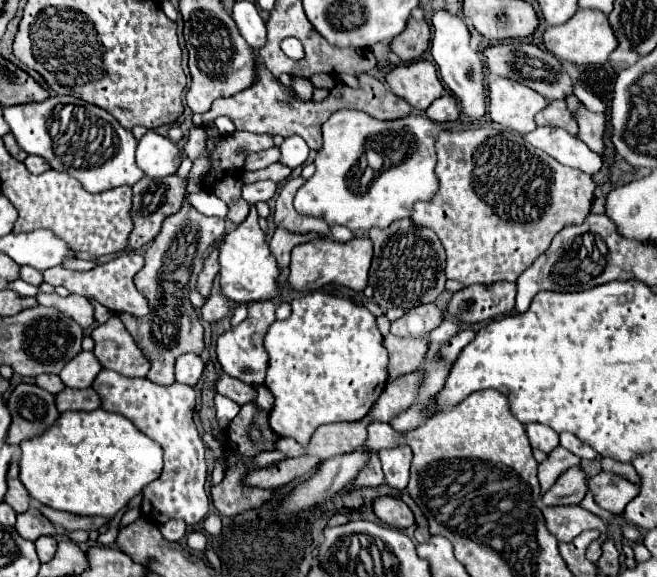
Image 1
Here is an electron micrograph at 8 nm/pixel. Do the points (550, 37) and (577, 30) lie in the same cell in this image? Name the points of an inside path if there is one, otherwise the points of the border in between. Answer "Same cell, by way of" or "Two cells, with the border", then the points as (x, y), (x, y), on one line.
Same cell, by way of (565, 32)

